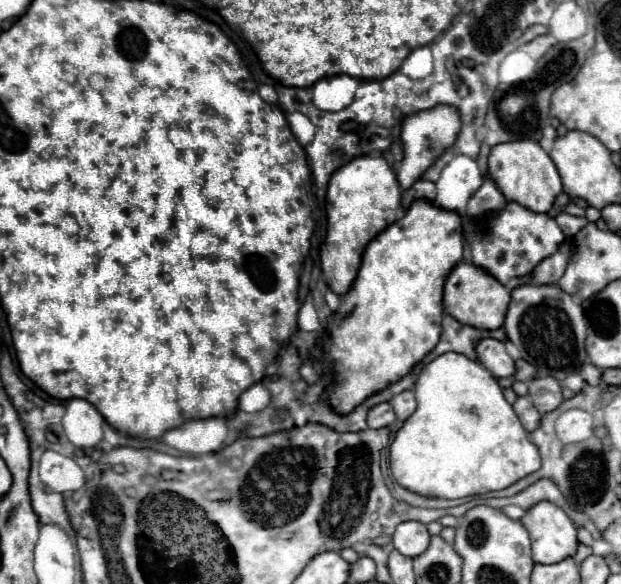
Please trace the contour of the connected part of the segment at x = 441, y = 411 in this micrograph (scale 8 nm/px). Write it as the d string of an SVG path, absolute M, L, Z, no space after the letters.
M444 353L440 357L436 357L434 361L430 361L418 381L416 381L416 401L418 401L418 407L416 411L404 421L404 425L398 429L392 445L390 445L390 473L392 477L396 479L396 483L416 495L422 495L422 497L470 497L470 495L484 495L484 493L490 493L490 491L500 491L500 489L506 489L510 487L512 483L516 483L518 479L534 473L540 469L540 453L536 449L536 445L528 439L528 431L522 427L522 423L518 421L512 405L504 399L502 395L502 387L498 385L498 381L490 375L490 371L486 371L478 361L472 361L468 359L466 355L460 355L460 353Z

